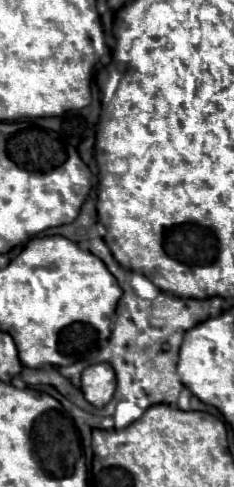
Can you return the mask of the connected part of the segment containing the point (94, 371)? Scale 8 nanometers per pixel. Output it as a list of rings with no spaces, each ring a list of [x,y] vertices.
[[[106,362],[92,364],[82,372],[82,392],[90,404],[98,408],[106,406],[112,400],[114,390],[116,390],[116,374],[110,364]]]

